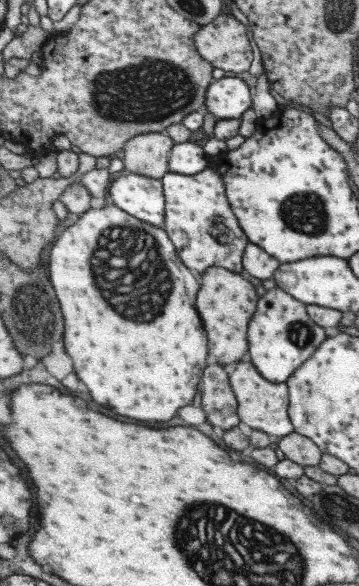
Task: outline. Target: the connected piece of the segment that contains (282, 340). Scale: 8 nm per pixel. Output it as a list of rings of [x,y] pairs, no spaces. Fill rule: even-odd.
[[[275,287],[265,295],[258,297],[255,312],[247,326],[248,349],[246,359],[253,364],[253,368],[260,377],[272,383],[286,383],[291,373],[300,367],[313,353],[313,350],[326,338],[329,331],[319,327],[307,316],[305,305],[290,297],[285,291]]]

